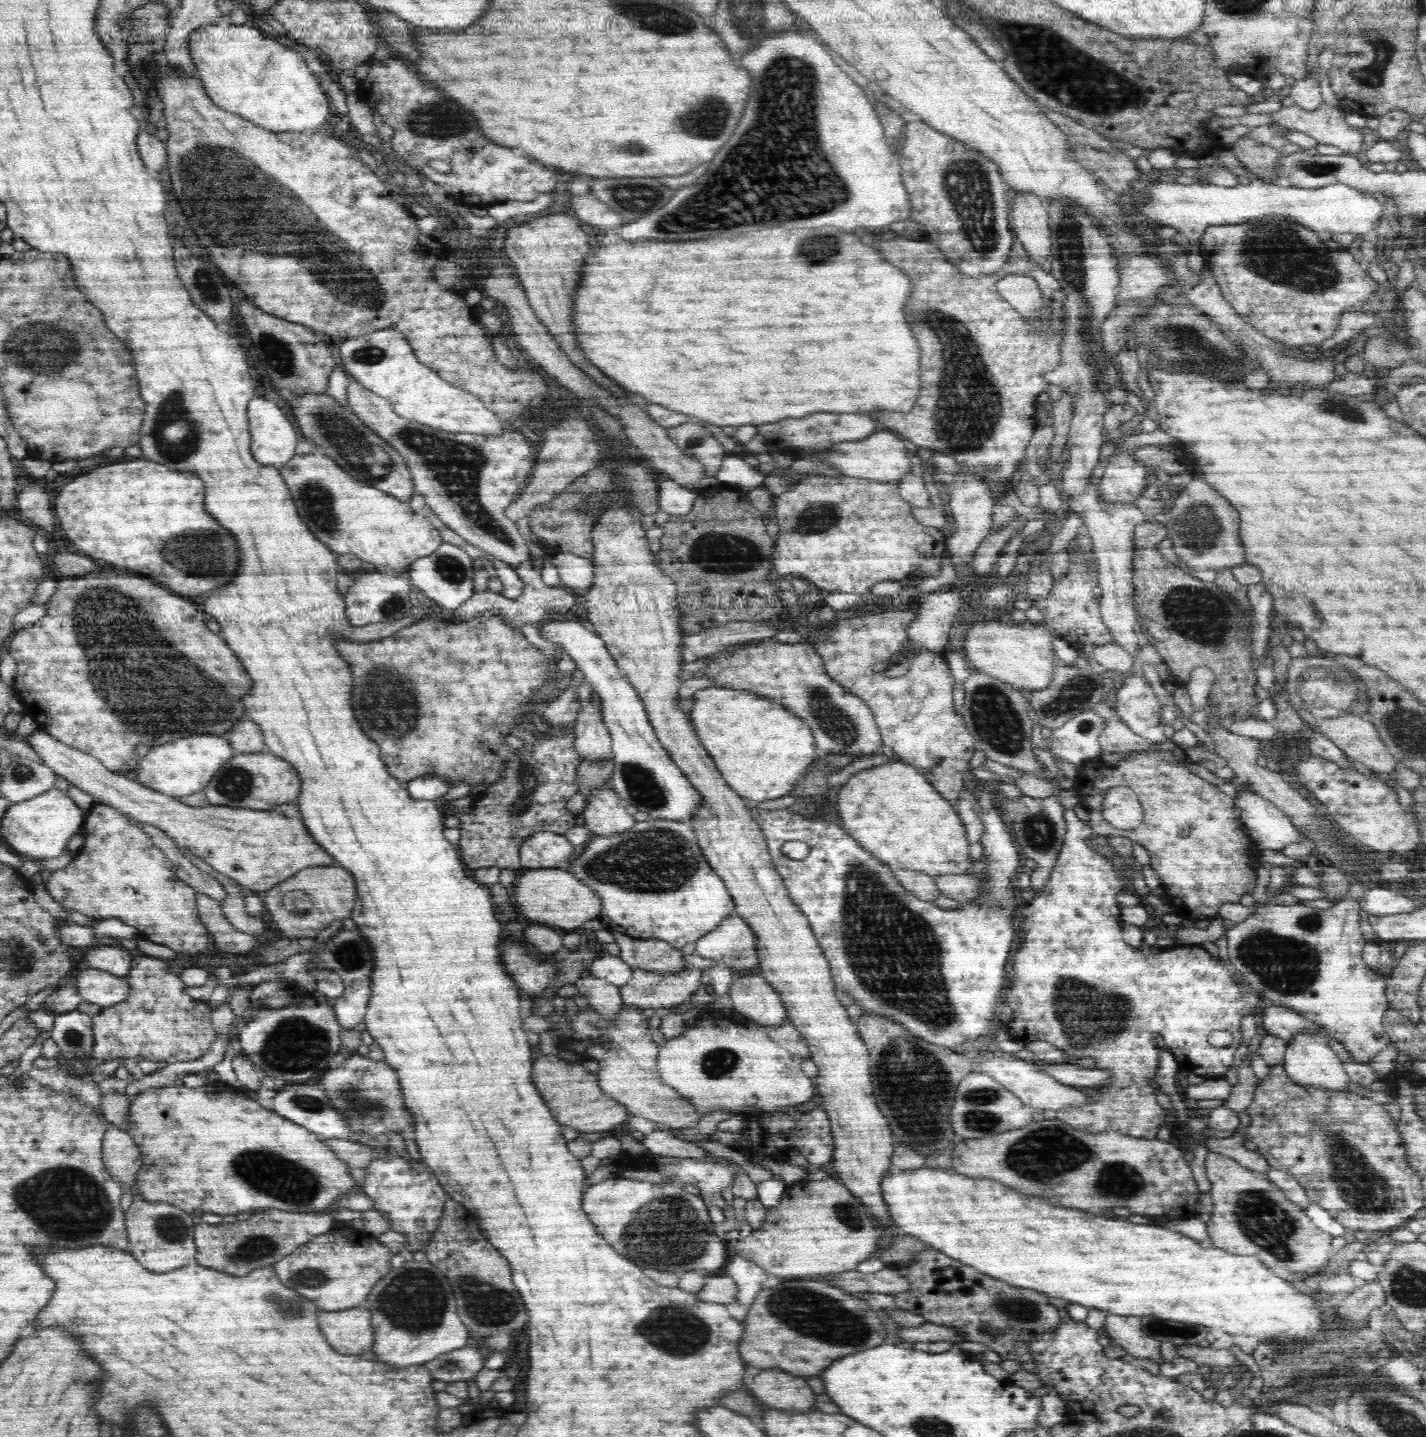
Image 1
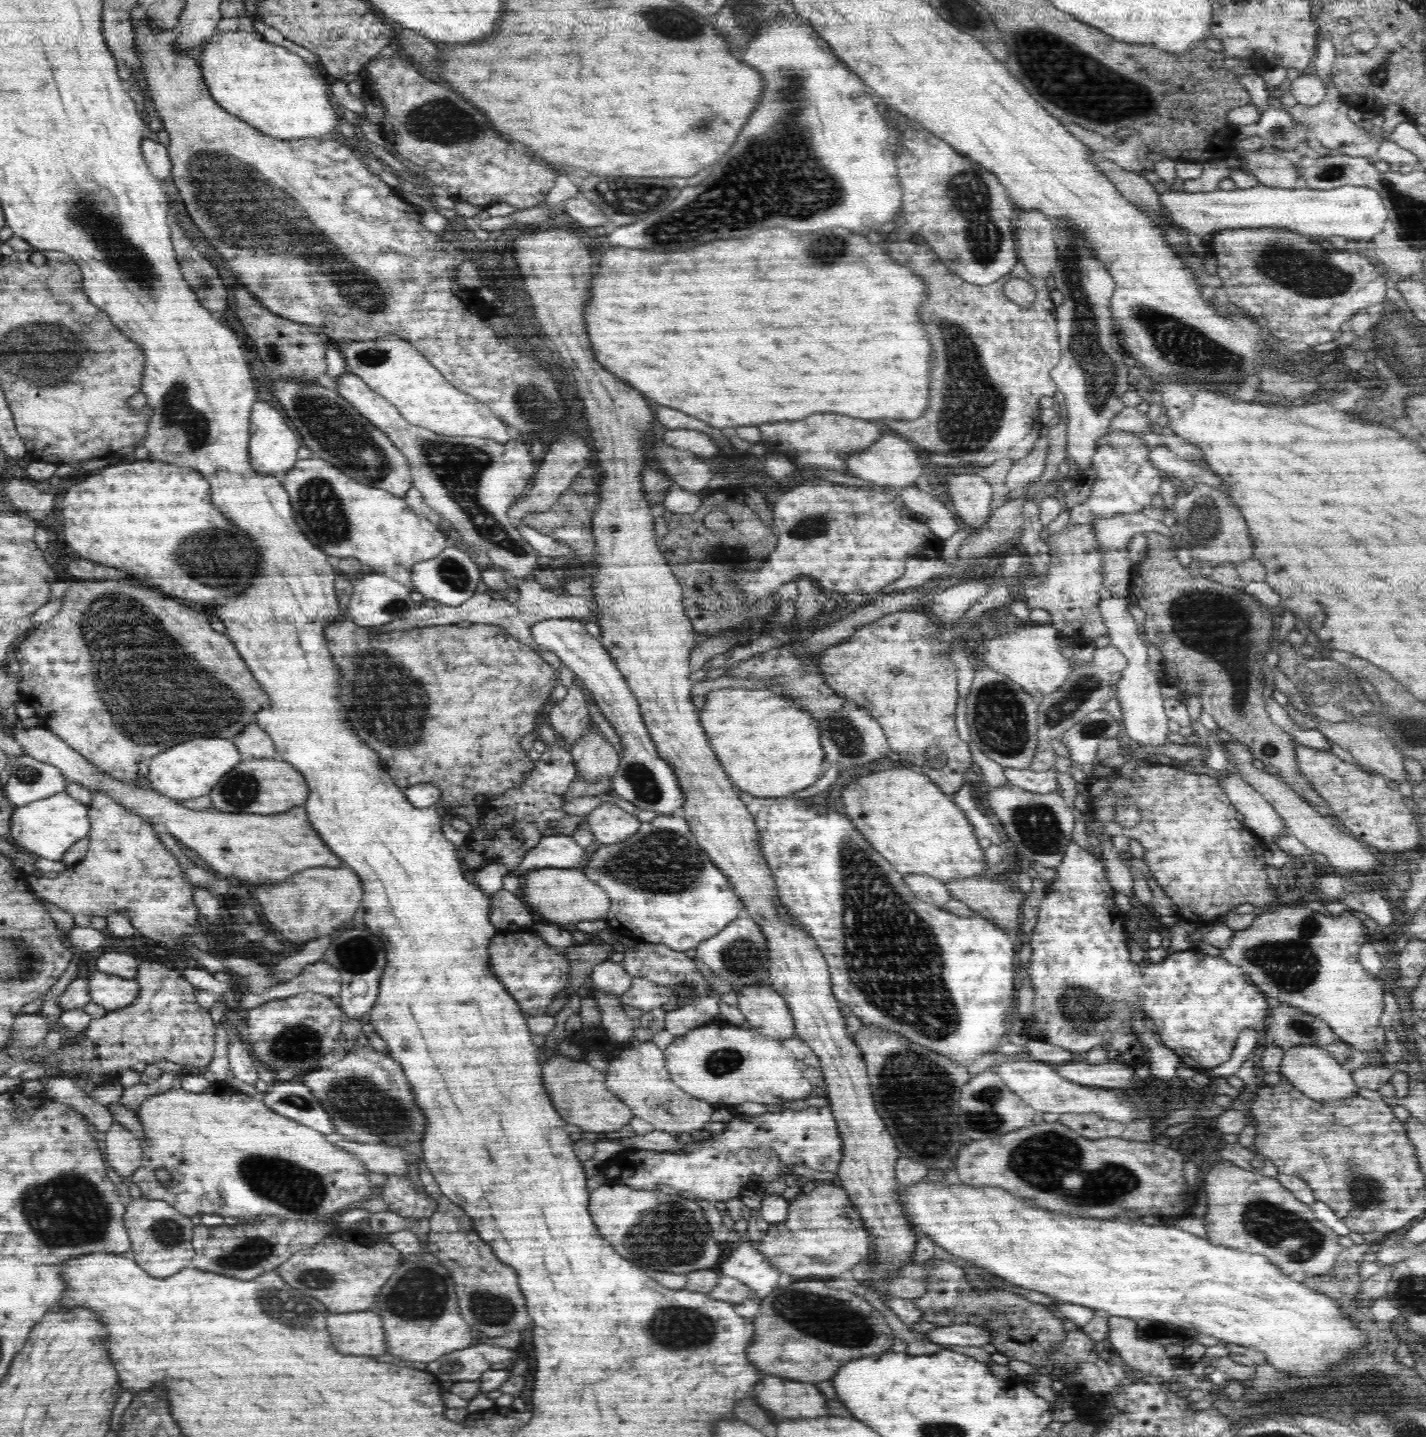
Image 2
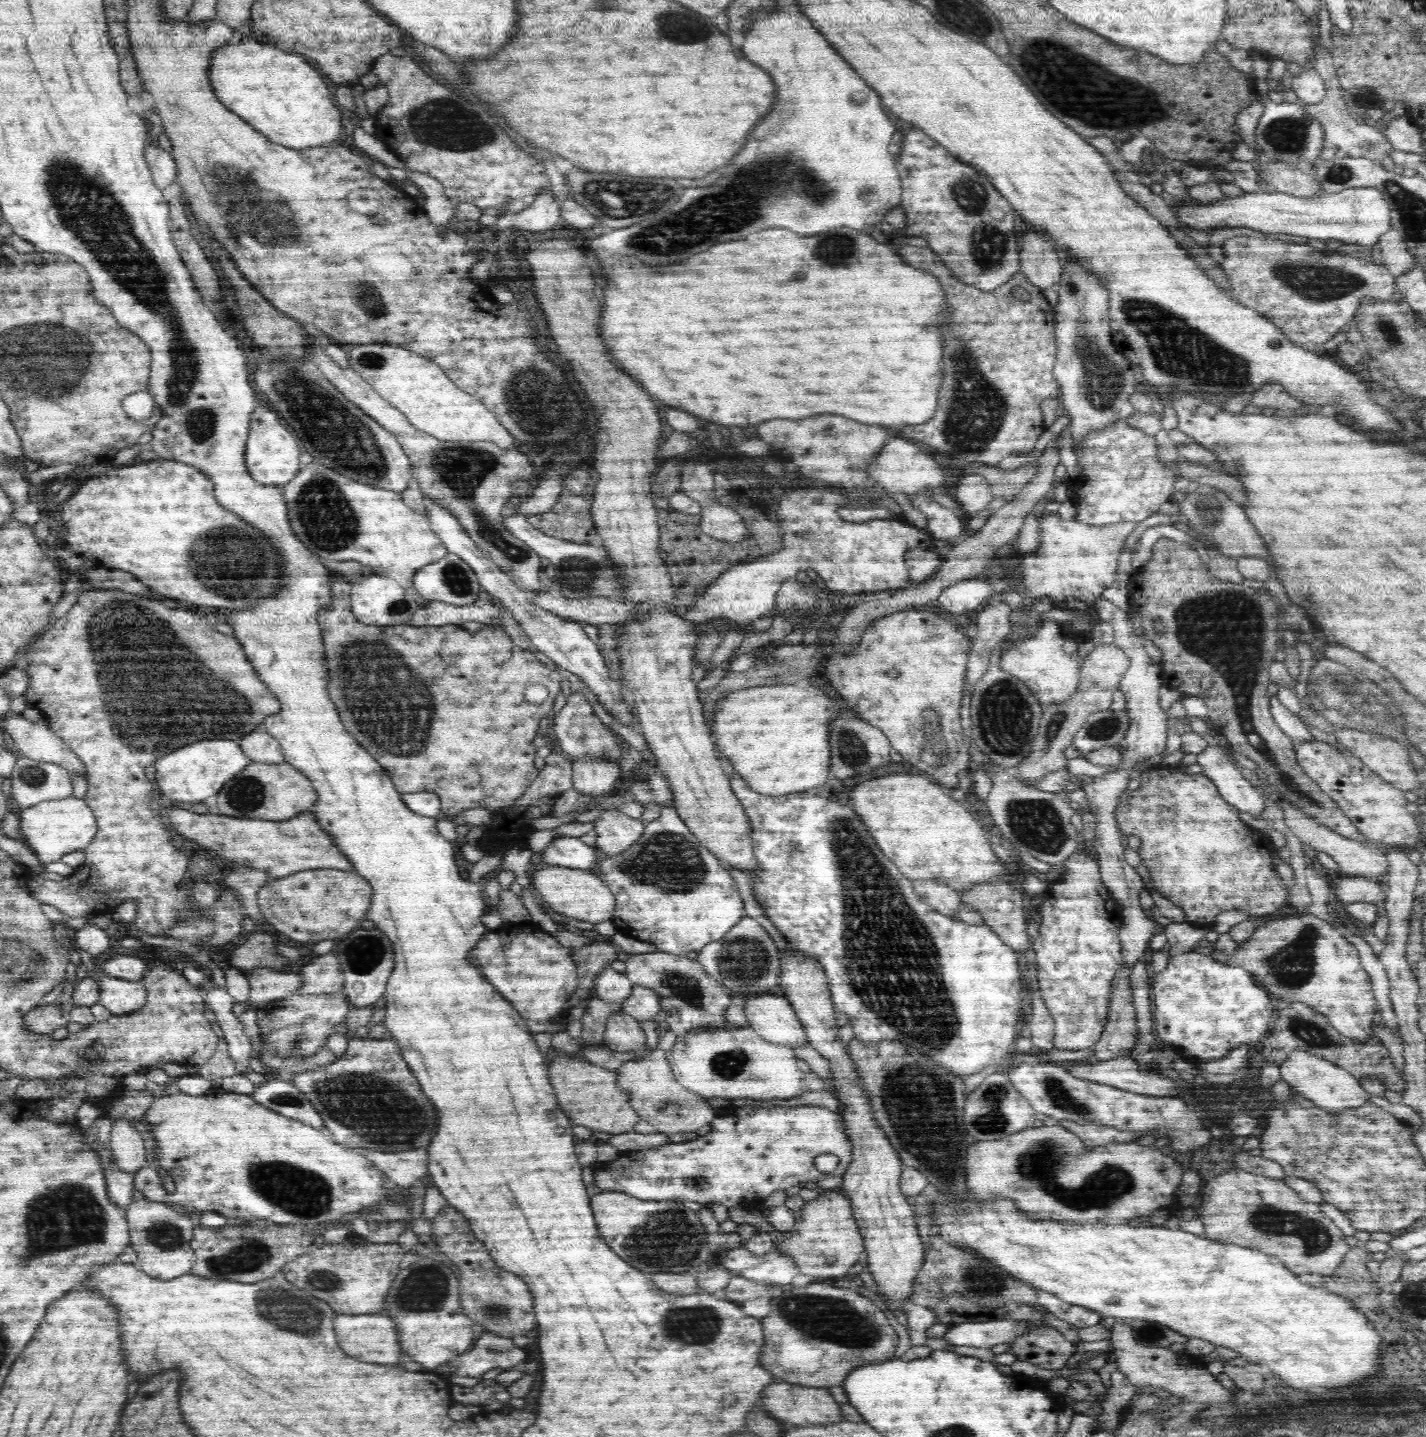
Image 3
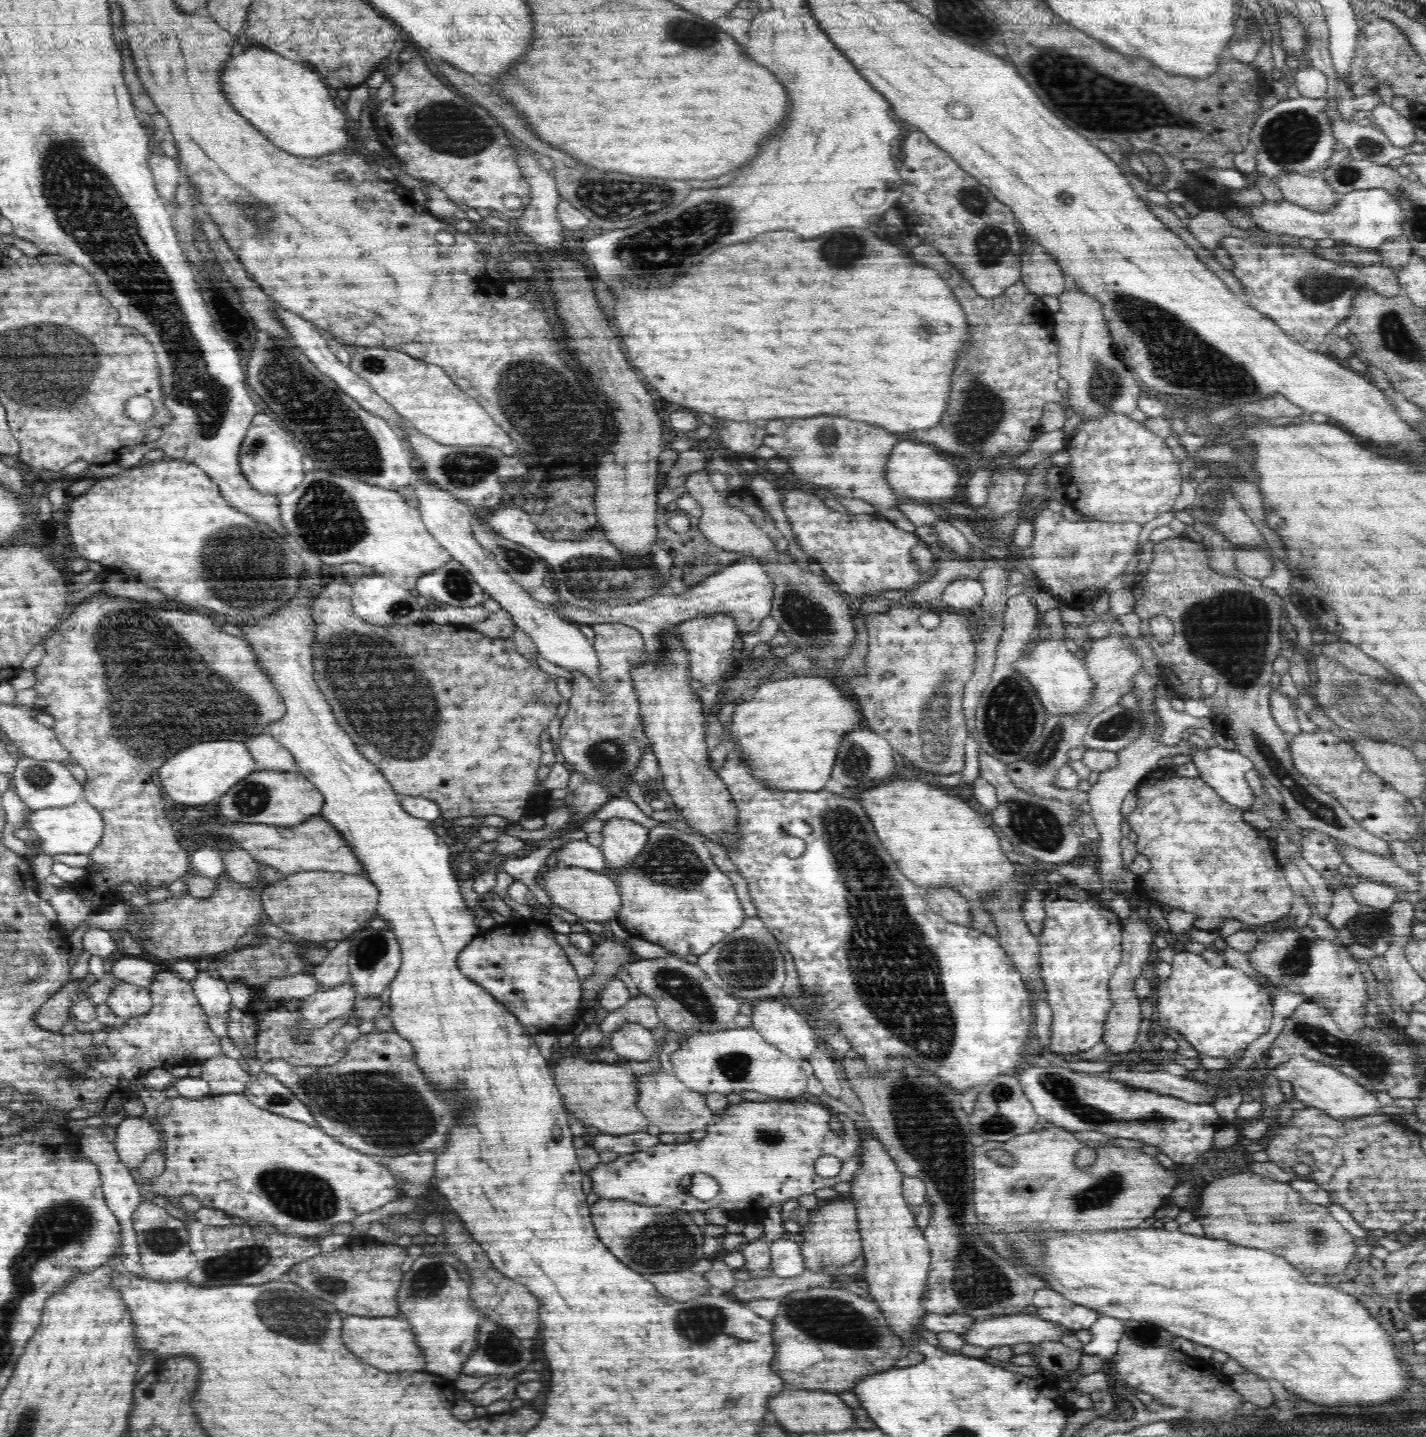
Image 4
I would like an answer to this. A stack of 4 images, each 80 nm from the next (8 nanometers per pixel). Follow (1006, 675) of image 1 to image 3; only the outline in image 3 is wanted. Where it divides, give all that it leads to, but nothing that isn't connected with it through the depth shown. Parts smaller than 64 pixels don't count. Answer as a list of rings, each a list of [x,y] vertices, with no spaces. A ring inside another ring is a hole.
[[[1052,619],[1039,620],[1039,624],[1042,625],[1040,632],[1032,638],[1028,638],[1026,642],[1018,642],[1014,648],[1010,648],[1008,652],[1003,652],[1000,654],[1000,668],[1004,671],[1012,674],[1019,681],[1022,681],[1024,685],[1032,691],[1032,695],[1039,701],[1042,705],[1052,705],[1060,703],[1068,703],[1070,696],[1075,696],[1075,691],[1078,690],[1078,684],[1080,684],[1080,677],[1083,676],[1081,672],[1081,661],[1075,657],[1075,655],[1066,655],[1062,649],[1062,644],[1064,644],[1066,632],[1062,628],[1062,623],[1059,621],[1054,621]]]

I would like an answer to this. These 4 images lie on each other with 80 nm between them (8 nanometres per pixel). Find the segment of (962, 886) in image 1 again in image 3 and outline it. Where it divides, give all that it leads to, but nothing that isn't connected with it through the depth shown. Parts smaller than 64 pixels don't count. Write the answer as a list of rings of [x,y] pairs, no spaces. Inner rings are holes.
[[[990,881],[974,884],[968,890],[960,890],[960,899],[966,904],[972,905],[976,911],[982,914],[984,923],[991,927],[1000,938],[1007,943],[1017,955],[1032,950],[1032,939],[1028,936],[1027,926],[1025,923],[1026,912],[1025,905],[1027,896],[1019,885],[1010,883]]]

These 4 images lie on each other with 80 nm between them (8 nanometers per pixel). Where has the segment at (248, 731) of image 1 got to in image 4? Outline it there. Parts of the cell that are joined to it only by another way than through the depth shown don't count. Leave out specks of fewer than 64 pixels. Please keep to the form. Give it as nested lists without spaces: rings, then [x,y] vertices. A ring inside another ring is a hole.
[[[268,732],[253,736],[250,742],[244,744],[248,752],[252,754],[258,771],[274,770],[299,773],[288,749],[285,749]]]

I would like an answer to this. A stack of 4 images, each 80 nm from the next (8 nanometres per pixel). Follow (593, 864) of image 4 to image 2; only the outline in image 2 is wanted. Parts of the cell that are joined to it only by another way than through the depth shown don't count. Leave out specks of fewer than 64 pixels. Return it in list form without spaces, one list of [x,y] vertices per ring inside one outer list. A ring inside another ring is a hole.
[[[542,836],[539,844],[528,850],[520,864],[510,872],[520,877],[522,870],[526,872],[541,868],[575,869],[584,862],[584,854],[587,854],[587,849],[578,845],[571,836]]]

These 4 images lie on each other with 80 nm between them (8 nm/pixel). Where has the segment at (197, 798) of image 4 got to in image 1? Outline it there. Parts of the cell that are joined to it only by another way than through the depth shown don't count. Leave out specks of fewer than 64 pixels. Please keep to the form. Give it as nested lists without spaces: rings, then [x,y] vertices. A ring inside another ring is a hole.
[[[212,734],[188,736],[172,744],[164,744],[150,750],[140,762],[138,780],[149,789],[178,799],[181,796],[203,791],[214,774],[221,770],[221,767],[224,767],[233,756],[232,746],[220,736],[212,736]]]

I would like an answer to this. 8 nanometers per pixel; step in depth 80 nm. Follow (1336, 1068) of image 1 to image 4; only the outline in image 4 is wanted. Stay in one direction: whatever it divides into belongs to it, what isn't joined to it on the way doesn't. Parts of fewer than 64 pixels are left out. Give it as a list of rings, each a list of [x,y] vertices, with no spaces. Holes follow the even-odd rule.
[[[1292,1054],[1292,1058],[1288,1062],[1276,1065],[1272,1071],[1278,1080],[1291,1082],[1293,1097],[1296,1100],[1303,1102],[1306,1107],[1312,1106],[1323,1110],[1332,1118],[1359,1117],[1382,1108],[1382,1103],[1376,1099],[1376,1095],[1362,1088],[1355,1079],[1350,1078],[1334,1066],[1316,1062],[1315,1059],[1310,1059],[1306,1055]]]

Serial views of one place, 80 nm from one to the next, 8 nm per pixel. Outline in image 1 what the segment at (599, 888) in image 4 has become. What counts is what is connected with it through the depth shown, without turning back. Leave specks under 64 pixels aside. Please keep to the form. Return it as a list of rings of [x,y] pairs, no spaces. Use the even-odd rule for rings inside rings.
[[[523,869],[515,885],[514,896],[518,910],[524,918],[536,920],[536,924],[550,924],[552,928],[564,928],[564,932],[567,932],[574,931],[574,928],[582,926],[590,918],[600,917],[600,897],[568,870]]]

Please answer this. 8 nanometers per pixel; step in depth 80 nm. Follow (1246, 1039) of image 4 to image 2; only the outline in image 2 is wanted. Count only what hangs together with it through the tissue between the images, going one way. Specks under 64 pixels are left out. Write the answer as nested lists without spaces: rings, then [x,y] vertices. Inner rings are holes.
[[[1072,842],[1068,846],[1060,866],[1055,869],[1057,875],[1052,880],[1050,887],[1045,891],[1042,900],[1040,900],[1040,906],[1042,906],[1042,908],[1040,908],[1040,914],[1038,914],[1038,924],[1036,924],[1034,932],[1032,932],[1032,952],[1034,952],[1034,956],[1032,956],[1030,970],[1027,970],[1027,972],[1030,972],[1030,976],[1032,976],[1032,984],[1034,984],[1036,998],[1034,998],[1034,1024],[1032,1024],[1030,1032],[1040,1030],[1042,1036],[1044,1036],[1050,1044],[1056,1044],[1056,1046],[1060,1046],[1073,1053],[1088,1052],[1088,1050],[1094,1049],[1096,1044],[1108,1042],[1108,1044],[1110,1044],[1110,1050],[1103,1048],[1103,1052],[1105,1052],[1105,1062],[1112,1061],[1112,1064],[1125,1066],[1125,1068],[1130,1068],[1130,1066],[1134,1066],[1135,1068],[1138,1064],[1149,1062],[1148,1058],[1150,1054],[1149,1048],[1143,1044],[1143,1042],[1140,1042],[1140,1039],[1134,1034],[1130,1024],[1134,1008],[1136,1008],[1136,1006],[1142,1006],[1144,1012],[1148,1014],[1148,1020],[1152,1020],[1152,1022],[1156,1024],[1156,1028],[1154,1028],[1152,1032],[1162,1036],[1162,1044],[1166,1044],[1166,1047],[1172,1048],[1172,1050],[1176,1052],[1180,1064],[1187,1064],[1199,1072],[1200,1070],[1209,1070],[1229,1060],[1232,1050],[1234,1050],[1238,1034],[1240,1034],[1242,1030],[1254,1028],[1255,1031],[1260,1031],[1265,1026],[1265,1019],[1268,1018],[1269,1013],[1266,996],[1253,985],[1252,981],[1249,981],[1248,976],[1245,976],[1240,968],[1229,963],[1225,958],[1203,954],[1195,947],[1190,950],[1184,950],[1184,952],[1180,950],[1180,952],[1168,954],[1161,963],[1143,961],[1142,964],[1132,964],[1132,962],[1130,962],[1130,954],[1128,954],[1128,946],[1126,946],[1126,942],[1124,942],[1125,918],[1124,916],[1120,916],[1120,914],[1124,914],[1124,912],[1114,903],[1115,892],[1106,880],[1103,862],[1091,856],[1086,849]]]

